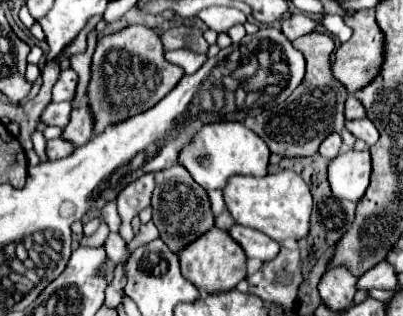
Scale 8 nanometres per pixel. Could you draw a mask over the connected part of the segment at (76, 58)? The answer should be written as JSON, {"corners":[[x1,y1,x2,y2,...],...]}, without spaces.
{"corners":[[94,29,87,36,86,51,75,54,70,58,70,67,72,67,78,75,78,95,76,95,76,99,72,101,74,107,78,107,78,103,84,103,84,97,86,97,86,89,88,89,88,83,90,83,91,59,97,42,96,36,97,32]]}

